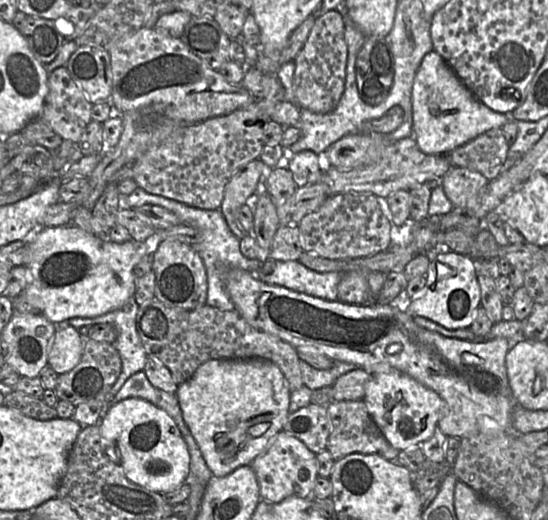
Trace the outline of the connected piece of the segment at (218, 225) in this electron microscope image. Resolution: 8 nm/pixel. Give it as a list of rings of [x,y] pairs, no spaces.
[[[139,187],[127,197],[121,196],[120,209],[134,209],[143,205],[163,207],[175,214],[181,224],[193,226],[197,230],[197,242],[192,246],[202,258],[207,272],[208,290],[206,304],[223,311],[234,310],[235,305],[226,288],[227,273],[231,269],[239,268],[252,274],[257,274],[263,262],[258,258],[248,259],[242,255],[240,239],[232,233],[220,209],[205,210],[191,207],[172,199],[150,194]]]

